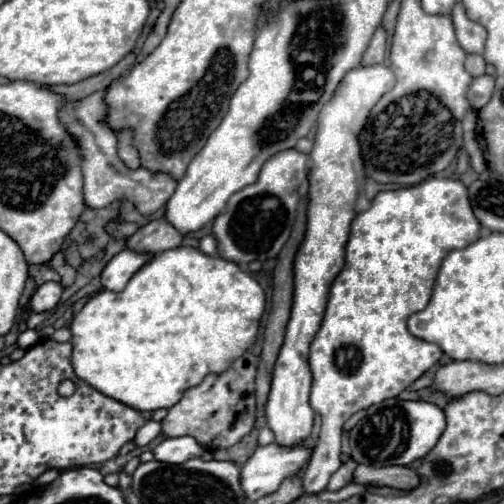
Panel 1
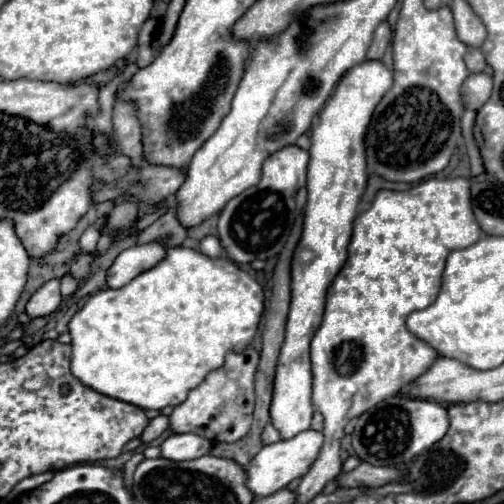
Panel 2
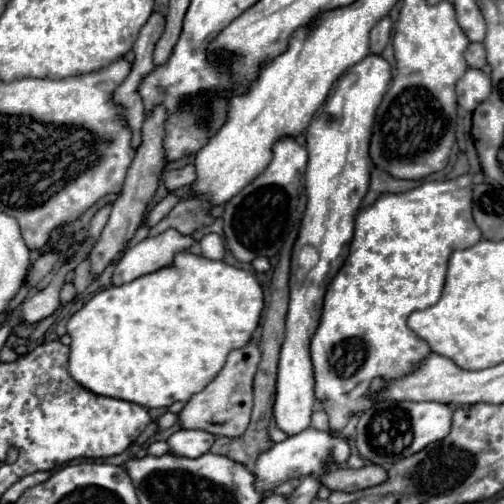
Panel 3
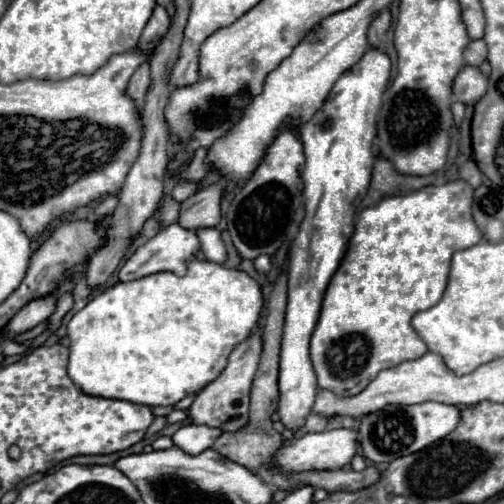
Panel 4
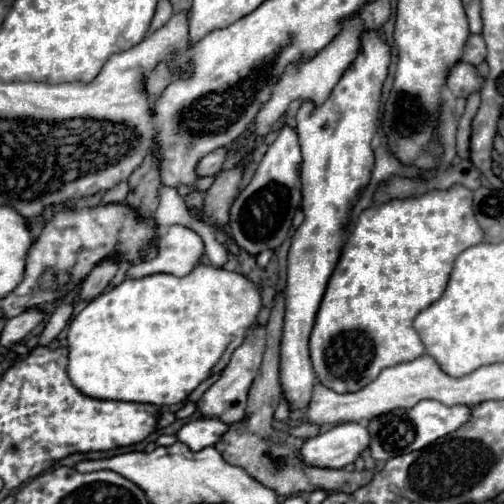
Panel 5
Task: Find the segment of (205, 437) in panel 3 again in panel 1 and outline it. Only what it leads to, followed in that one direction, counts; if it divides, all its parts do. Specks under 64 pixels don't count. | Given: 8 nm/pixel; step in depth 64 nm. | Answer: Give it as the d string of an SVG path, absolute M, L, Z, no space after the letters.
M180 436L180 438L166 438L152 452L154 452L154 460L158 462L182 464L190 458L200 458L204 454L204 448L196 444L192 436Z

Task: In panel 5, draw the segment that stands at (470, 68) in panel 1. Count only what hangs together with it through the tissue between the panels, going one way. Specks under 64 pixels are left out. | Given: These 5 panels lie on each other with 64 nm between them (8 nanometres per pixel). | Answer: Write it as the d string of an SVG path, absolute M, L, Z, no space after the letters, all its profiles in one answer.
M472 34L464 46L464 56L462 56L462 62L468 62L472 66L478 66L480 62L484 62L486 58L486 44L482 40L482 36L476 36Z

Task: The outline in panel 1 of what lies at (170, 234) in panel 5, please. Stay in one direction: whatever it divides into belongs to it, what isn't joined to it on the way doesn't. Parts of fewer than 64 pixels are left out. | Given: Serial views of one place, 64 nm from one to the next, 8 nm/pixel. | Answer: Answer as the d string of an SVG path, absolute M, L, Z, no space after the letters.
M122 250L104 266L100 274L102 288L120 292L128 284L128 280L134 276L134 272L138 272L150 258L152 256L132 256L132 252Z

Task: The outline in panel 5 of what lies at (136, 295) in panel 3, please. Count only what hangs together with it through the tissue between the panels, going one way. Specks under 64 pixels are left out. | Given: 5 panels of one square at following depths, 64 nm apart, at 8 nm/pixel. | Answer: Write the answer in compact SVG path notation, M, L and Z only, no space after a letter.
M196 264L184 278L152 274L138 280L124 280L112 290L96 296L72 318L68 326L68 376L72 384L90 398L146 402L154 406L180 404L200 382L212 376L230 340L238 334L246 334L260 308L260 292L246 276L210 264Z

